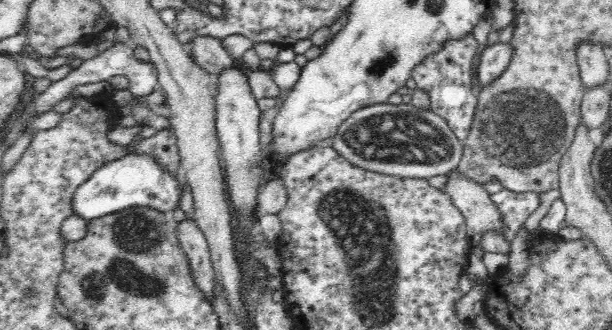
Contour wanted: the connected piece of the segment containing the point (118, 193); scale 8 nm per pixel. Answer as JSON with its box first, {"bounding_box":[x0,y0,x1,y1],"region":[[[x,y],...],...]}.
{"bounding_box":[70,152,185,221],"region":[[[129,152],[122,158],[103,164],[76,187],[70,202],[71,212],[88,221],[132,205],[156,207],[171,214],[180,204],[180,192],[185,182],[182,177],[171,178],[153,158]]]}

